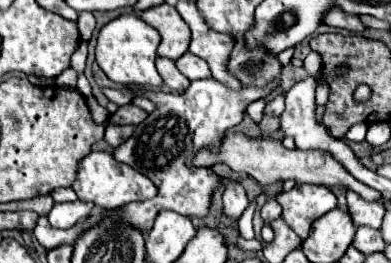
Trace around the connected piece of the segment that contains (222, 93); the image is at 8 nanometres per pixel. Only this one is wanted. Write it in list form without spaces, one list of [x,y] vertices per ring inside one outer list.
[[[281,76],[269,82],[263,88],[257,86],[241,86],[241,90],[231,90],[215,78],[195,80],[185,90],[185,94],[165,94],[161,91],[131,90],[134,97],[145,97],[157,104],[157,110],[149,114],[149,118],[135,126],[133,136],[115,148],[115,158],[137,168],[141,174],[151,178],[151,182],[159,188],[159,194],[151,200],[131,202],[123,208],[121,218],[131,222],[145,234],[151,230],[151,222],[155,222],[155,214],[159,210],[173,210],[185,216],[203,218],[211,206],[211,194],[219,186],[219,176],[211,172],[211,168],[195,168],[191,166],[191,158],[195,150],[203,146],[215,146],[219,142],[219,134],[227,128],[237,126],[243,120],[245,108],[261,98],[271,96],[281,84]]]

